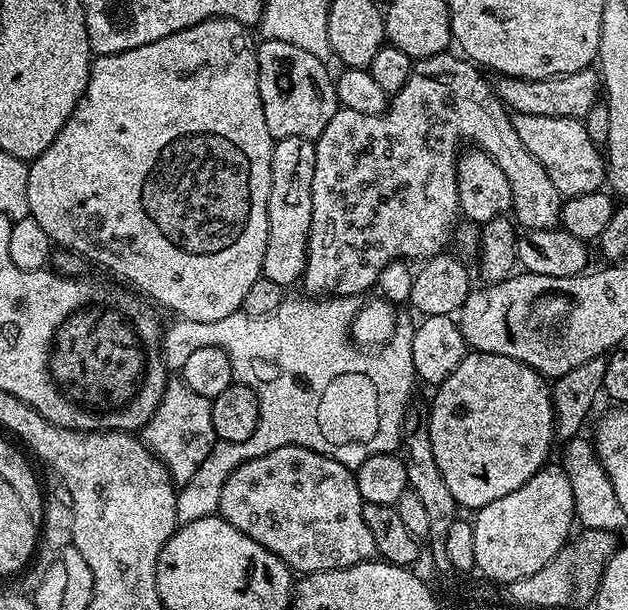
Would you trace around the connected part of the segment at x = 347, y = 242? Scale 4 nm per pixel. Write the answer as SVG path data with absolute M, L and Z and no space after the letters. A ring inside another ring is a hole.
M445 53L415 60L412 64L410 77L406 79L406 85L402 85L402 89L398 89L398 93L387 100L386 109L382 113L367 115L366 113L354 113L354 109L340 107L334 113L334 117L330 117L330 125L326 125L326 129L322 129L322 133L314 141L316 145L314 197L312 198L314 213L310 221L308 256L306 257L306 269L302 278L302 287L308 290L305 292L309 296L363 296L363 291L370 290L379 281L380 274L391 265L392 259L416 259L415 261L433 259L435 255L441 254L447 248L444 246L451 241L452 234L456 231L456 219L458 220L460 209L458 193L456 192L456 160L458 158L456 143L462 142L463 139L466 141L465 144L475 145L486 152L498 165L498 169L502 169L502 173L506 173L506 181L510 181L510 189L512 190L514 219L521 228L533 231L534 229L557 229L560 227L562 196L558 189L554 189L554 181L550 181L550 173L546 173L546 169L542 169L542 165L534 157L534 153L530 153L530 149L526 149L526 145L522 145L522 141L518 138L518 133L512 124L512 115L502 100L497 97L493 84L491 82L487 83L480 76L483 75L481 68L459 54L456 54L457 56L452 54Z

